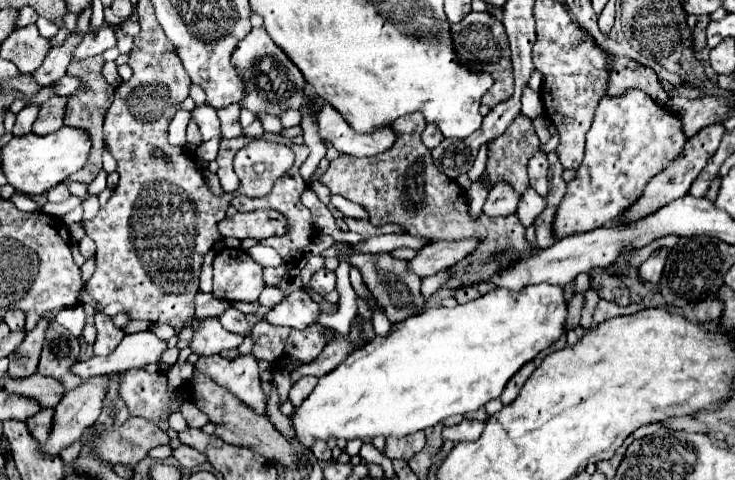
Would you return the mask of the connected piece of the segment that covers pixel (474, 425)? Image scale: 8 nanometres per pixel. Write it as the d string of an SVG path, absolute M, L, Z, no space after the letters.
M465 419L459 425L453 427L445 427L443 429L443 439L449 439L453 443L459 441L477 441L483 433L485 423L483 421L475 421L475 419Z

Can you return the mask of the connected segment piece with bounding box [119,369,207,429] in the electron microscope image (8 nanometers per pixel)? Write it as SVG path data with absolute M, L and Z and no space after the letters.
M145 369L125 371L121 375L121 381L119 381L119 397L125 401L125 405L129 409L129 415L143 417L143 419L147 419L151 423L161 423L161 421L165 421L175 411L179 411L185 417L189 427L201 429L207 423L207 415L195 405L193 399L191 401L189 399L187 401L179 401L179 393L169 389L167 375L161 373L161 371L157 371L157 373L147 373Z

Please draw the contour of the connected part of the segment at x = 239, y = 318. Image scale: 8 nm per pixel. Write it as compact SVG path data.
M229 307L229 309L223 313L223 317L219 317L219 321L221 321L221 325L223 325L227 331L231 331L231 333L249 335L247 317L245 317L241 311L237 311L235 307Z

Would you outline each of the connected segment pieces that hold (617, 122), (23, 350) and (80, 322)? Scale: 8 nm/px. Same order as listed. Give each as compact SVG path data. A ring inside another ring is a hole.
M631 89L625 91L617 97L605 95L595 111L593 125L587 133L587 151L581 167L577 169L577 175L571 183L567 183L567 193L557 209L555 215L555 235L557 237L567 237L571 233L587 233L593 229L599 229L607 225L609 221L617 219L627 207L631 207L643 193L645 185L649 183L651 177L659 175L669 163L679 159L685 143L689 137L683 133L683 119L667 109L665 105L659 105L653 97L649 97L643 91Z
M51 317L39 319L35 329L27 331L25 341L9 355L9 375L11 377L27 377L37 371L37 363L41 357L41 349L45 343L45 333L51 325Z
M83 305L63 309L63 327L65 327L71 335L75 335L75 337L79 337L79 335L81 335L81 331L83 331L83 327L85 327Z

